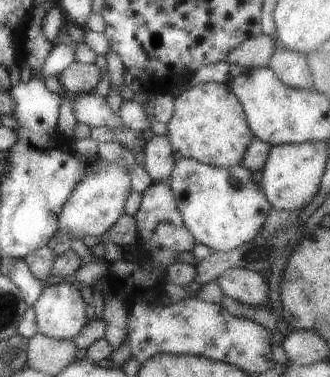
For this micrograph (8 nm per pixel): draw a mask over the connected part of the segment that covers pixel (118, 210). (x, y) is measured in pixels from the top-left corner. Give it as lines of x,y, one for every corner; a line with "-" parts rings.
102,159
91,164
80,183
75,185
63,212
59,215
59,228
66,229
71,239
94,236
102,238
114,226
124,213
129,195
137,188
133,187
131,171
123,161
116,163

